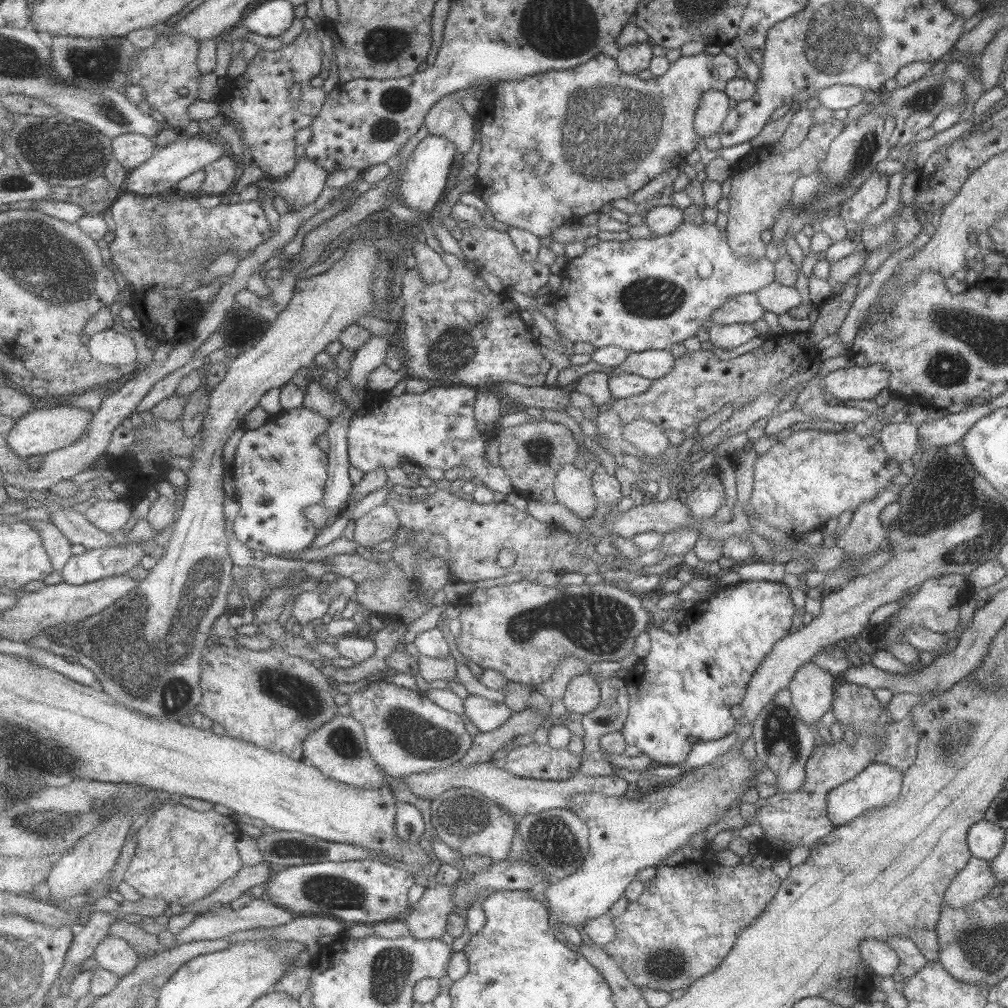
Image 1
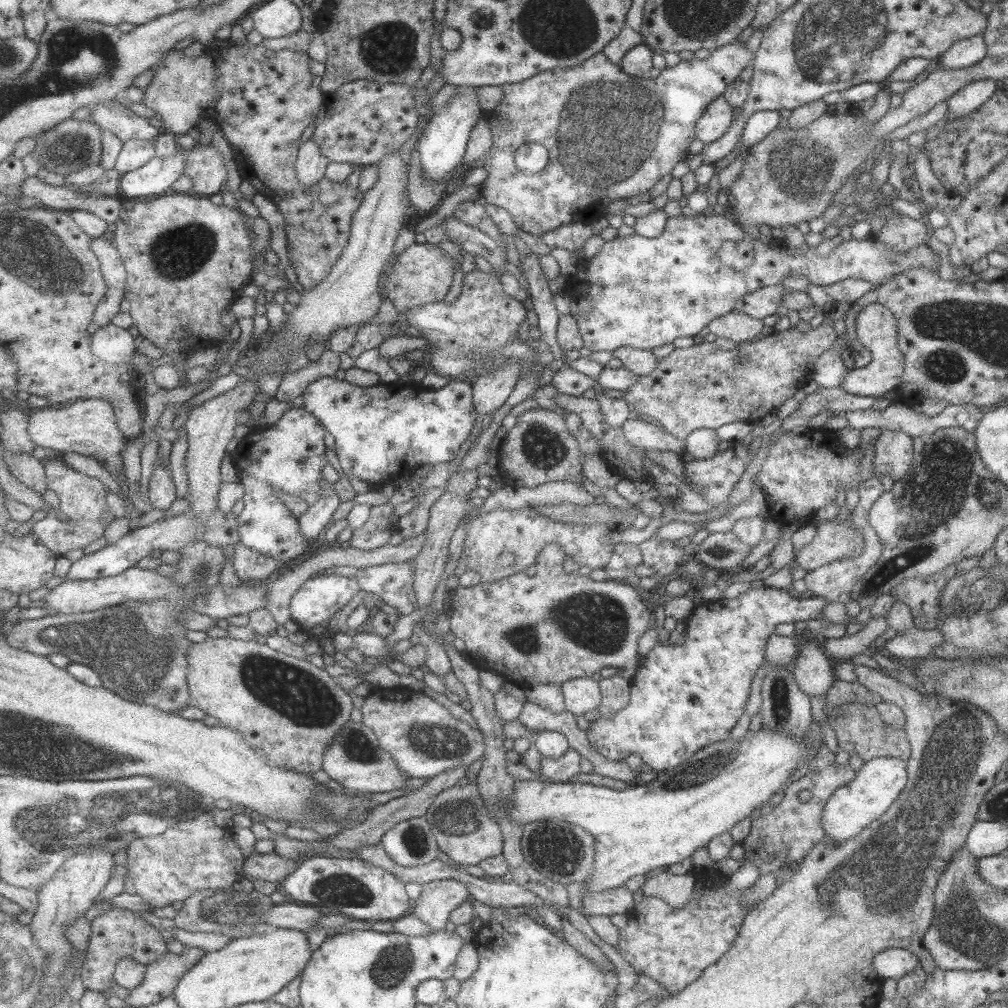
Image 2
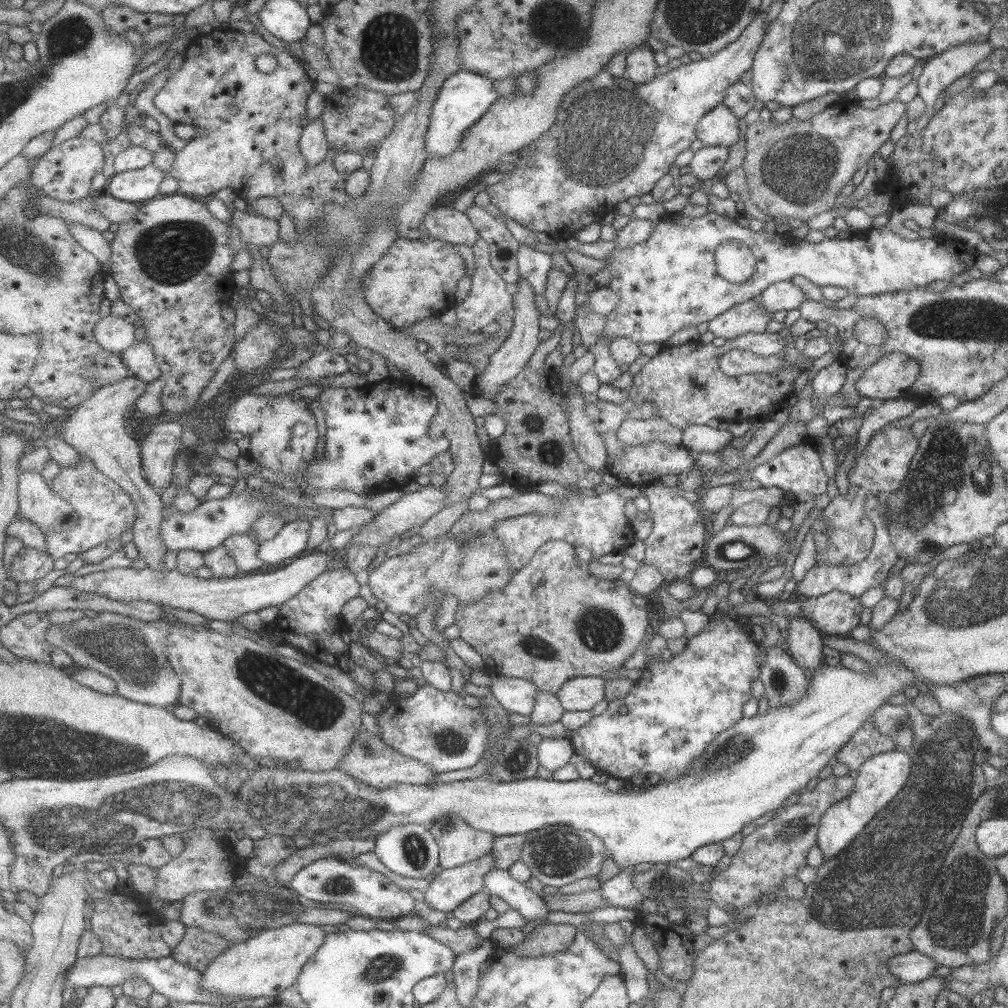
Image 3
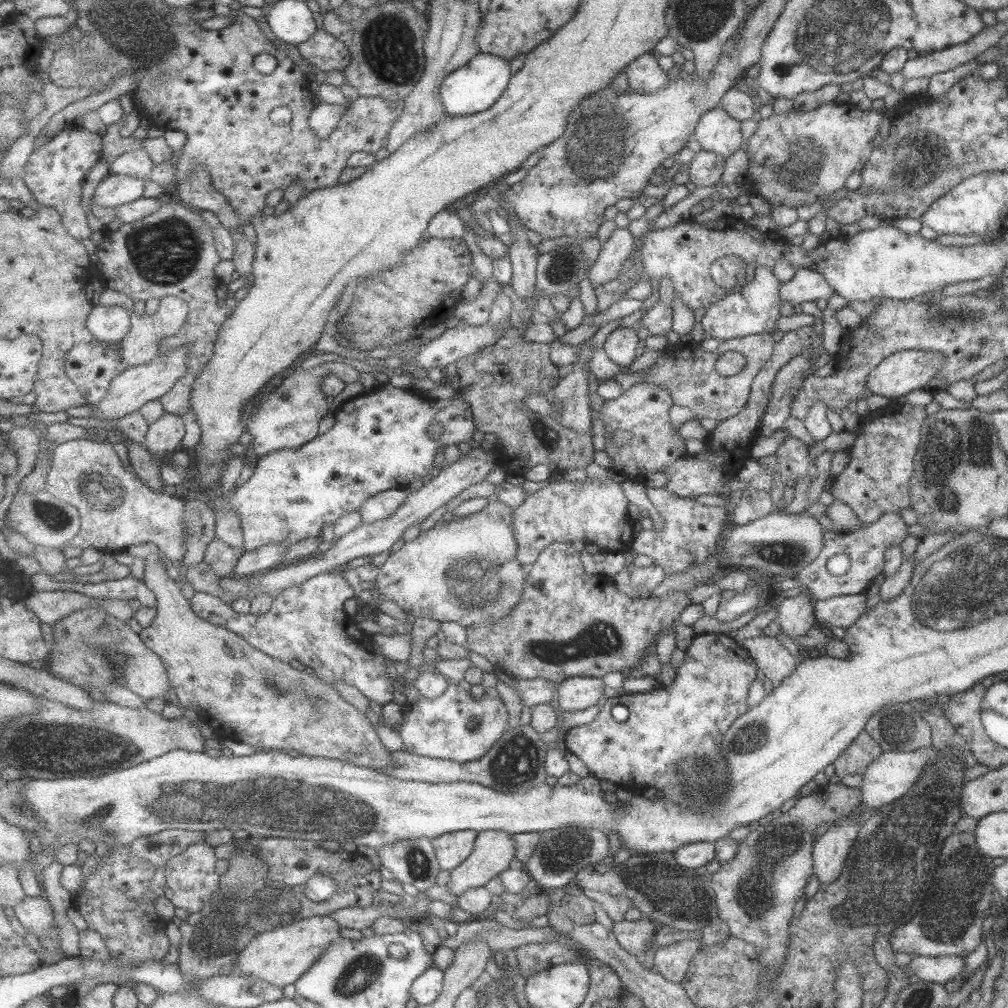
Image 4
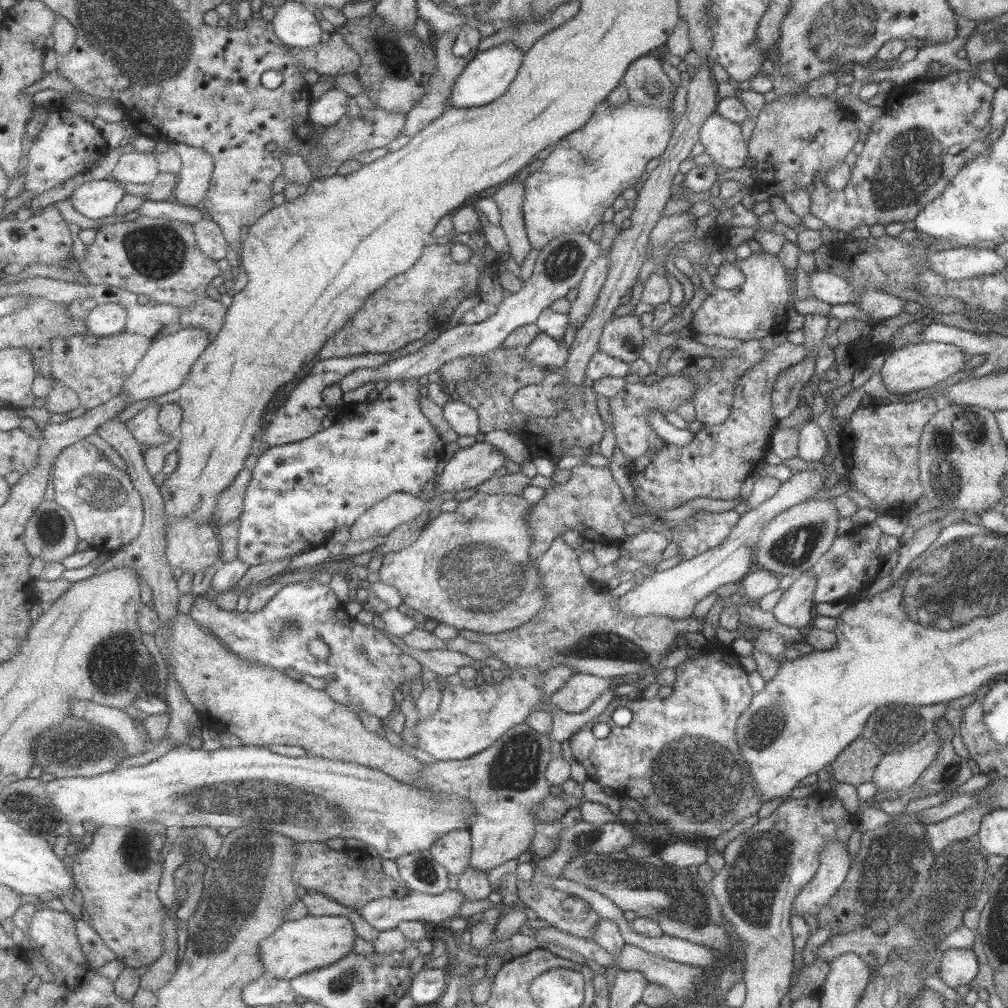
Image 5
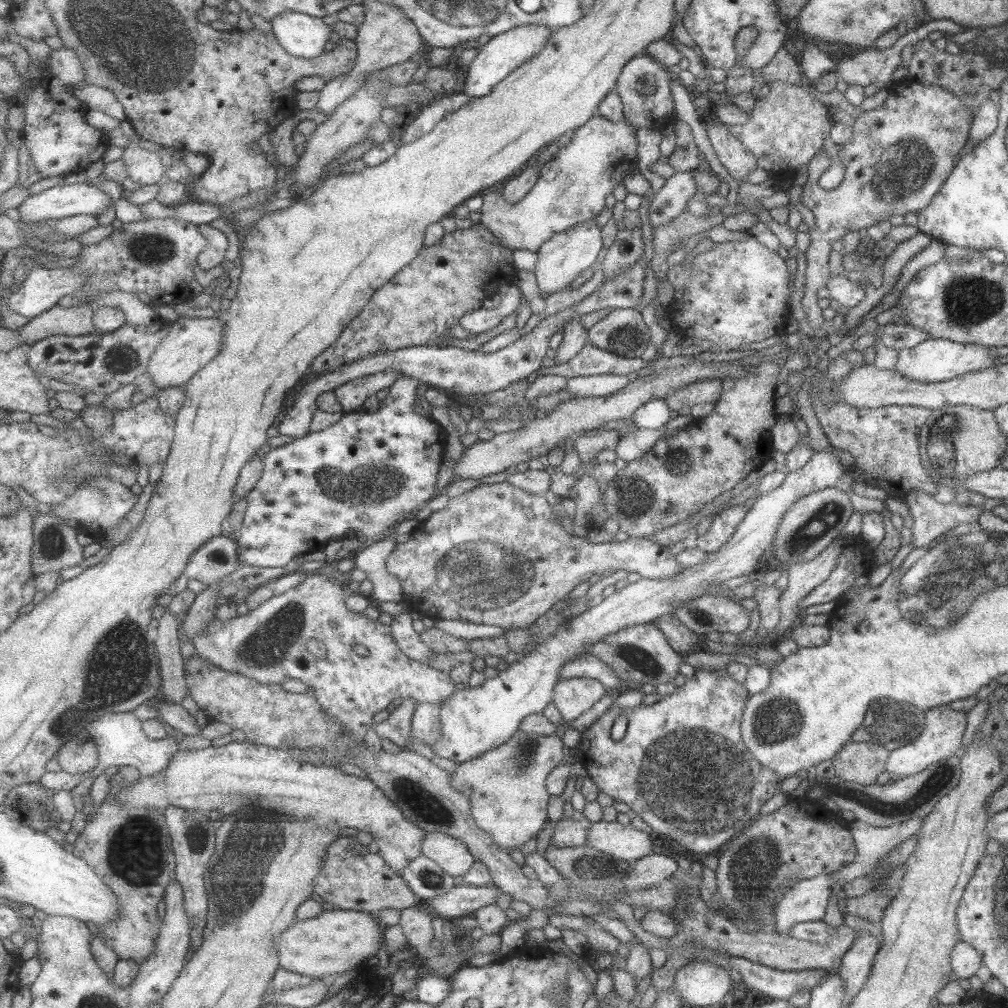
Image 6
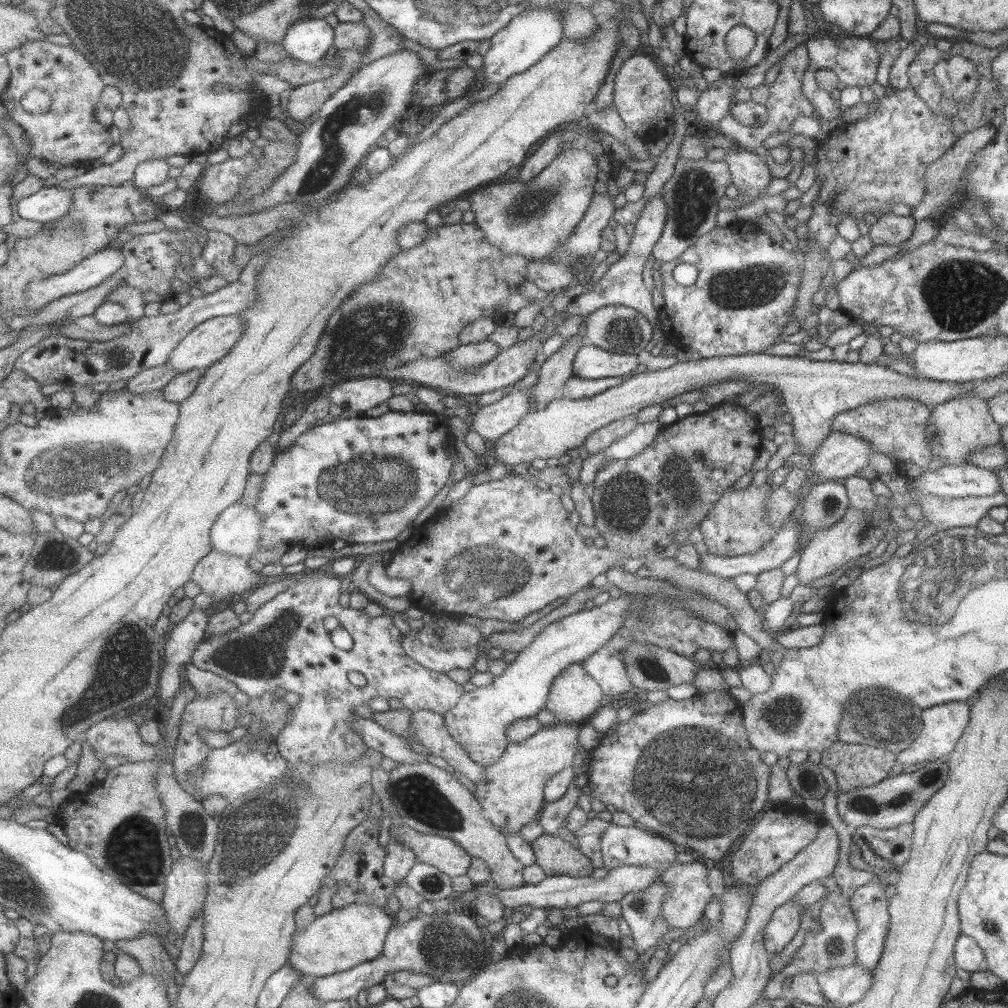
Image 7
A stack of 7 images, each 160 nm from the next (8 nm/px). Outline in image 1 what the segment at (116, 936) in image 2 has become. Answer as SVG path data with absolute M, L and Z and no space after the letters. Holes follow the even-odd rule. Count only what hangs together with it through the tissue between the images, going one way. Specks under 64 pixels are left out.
M117 919L111 924L108 936L120 936L133 945L140 956L150 956L156 950L164 950L164 944L159 936L150 934L139 926L124 919Z

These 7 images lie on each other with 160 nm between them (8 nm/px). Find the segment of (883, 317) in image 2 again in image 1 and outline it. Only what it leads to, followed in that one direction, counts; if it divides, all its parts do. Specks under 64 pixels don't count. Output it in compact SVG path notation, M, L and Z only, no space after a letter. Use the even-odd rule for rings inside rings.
M881 363L864 367L848 365L828 372L821 385L827 398L845 400L869 400L888 386L889 371Z

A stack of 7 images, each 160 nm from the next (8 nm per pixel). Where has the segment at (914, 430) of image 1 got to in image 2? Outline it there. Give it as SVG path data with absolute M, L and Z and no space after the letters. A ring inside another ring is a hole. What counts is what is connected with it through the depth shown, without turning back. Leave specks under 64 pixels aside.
M882 430L874 445L874 457L870 464L873 477L879 474L899 480L906 474L915 453L911 447L912 437L899 430Z

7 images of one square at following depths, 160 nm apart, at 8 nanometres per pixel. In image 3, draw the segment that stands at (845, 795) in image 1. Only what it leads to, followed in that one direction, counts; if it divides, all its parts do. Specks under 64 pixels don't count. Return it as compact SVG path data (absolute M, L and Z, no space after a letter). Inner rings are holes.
M895 749L866 758L855 773L851 794L831 805L820 818L815 846L821 851L822 858L831 858L839 854L841 850L845 850L853 838L874 817L874 814L883 810L896 797L896 794L905 786L910 772L911 757L906 750Z

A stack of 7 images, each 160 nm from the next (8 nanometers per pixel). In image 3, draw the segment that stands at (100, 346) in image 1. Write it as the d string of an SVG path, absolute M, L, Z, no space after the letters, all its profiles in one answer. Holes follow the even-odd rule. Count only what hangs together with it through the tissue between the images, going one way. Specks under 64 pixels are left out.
M109 314L97 324L94 332L105 350L122 354L127 347L135 344L135 326L125 319L119 315Z

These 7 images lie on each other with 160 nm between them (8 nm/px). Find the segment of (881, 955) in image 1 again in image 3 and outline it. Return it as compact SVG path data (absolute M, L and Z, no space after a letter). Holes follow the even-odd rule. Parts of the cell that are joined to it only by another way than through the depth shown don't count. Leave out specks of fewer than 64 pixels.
M916 950L894 955L888 960L888 970L903 984L911 984L927 977L933 977L938 965L935 959Z

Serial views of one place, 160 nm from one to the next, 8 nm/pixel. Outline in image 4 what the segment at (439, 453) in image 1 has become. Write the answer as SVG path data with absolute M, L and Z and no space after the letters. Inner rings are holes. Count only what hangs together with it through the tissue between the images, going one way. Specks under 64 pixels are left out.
M389 383L379 385L373 391L370 392L359 392L354 390L349 392L347 395L342 397L342 401L339 407L335 410L335 423L326 433L319 435L317 438L310 440L306 445L300 446L298 449L279 449L267 454L267 456L262 456L257 460L257 465L253 471L252 476L235 490L234 496L230 500L220 500L219 498L210 501L210 506L216 512L224 511L225 509L235 509L239 516L241 516L241 521L243 521L243 530L245 536L245 549L247 552L253 552L263 546L269 544L285 543L285 545L295 545L303 540L309 538L317 538L322 536L323 528L326 526L333 526L339 517L346 515L348 512L353 512L353 510L359 510L359 508L373 495L378 492L389 490L389 489L399 489L406 488L410 482L416 480L422 480L431 470L433 464L433 456L435 456L435 450L439 448L442 444L458 443L459 441L471 443L473 433L476 430L474 425L474 418L472 417L472 412L470 411L470 406L459 397L450 399L429 399L424 398L413 393L413 388L396 388ZM432 422L438 422L442 426L443 436L432 439L427 433L427 427Z

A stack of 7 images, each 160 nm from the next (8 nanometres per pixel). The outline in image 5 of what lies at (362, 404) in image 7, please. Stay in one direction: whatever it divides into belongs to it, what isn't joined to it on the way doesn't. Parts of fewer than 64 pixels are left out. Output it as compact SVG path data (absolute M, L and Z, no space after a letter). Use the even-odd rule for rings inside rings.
M567 233L552 238L545 246L538 250L538 256L534 262L532 275L527 279L517 292L505 293L497 310L489 319L477 324L459 323L451 330L443 328L440 334L423 345L414 353L407 353L396 359L387 361L377 368L356 368L347 373L338 385L342 392L355 390L367 382L379 382L379 380L419 379L423 375L435 372L438 366L444 365L448 360L467 356L486 356L500 346L500 342L513 330L537 321L541 311L548 308L554 300L564 297L570 288L577 287L586 268L594 263L600 255L600 246L595 243L588 234Z

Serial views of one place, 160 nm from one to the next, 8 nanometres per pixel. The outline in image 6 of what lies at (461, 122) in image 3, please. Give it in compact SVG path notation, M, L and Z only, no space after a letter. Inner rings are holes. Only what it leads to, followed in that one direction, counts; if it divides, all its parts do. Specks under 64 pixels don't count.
M522 24L491 37L484 46L479 48L477 56L467 66L462 93L471 98L481 98L481 96L489 94L497 82L501 82L515 68L525 63L525 60L535 57L545 47L545 42L551 37L552 31L545 25Z

